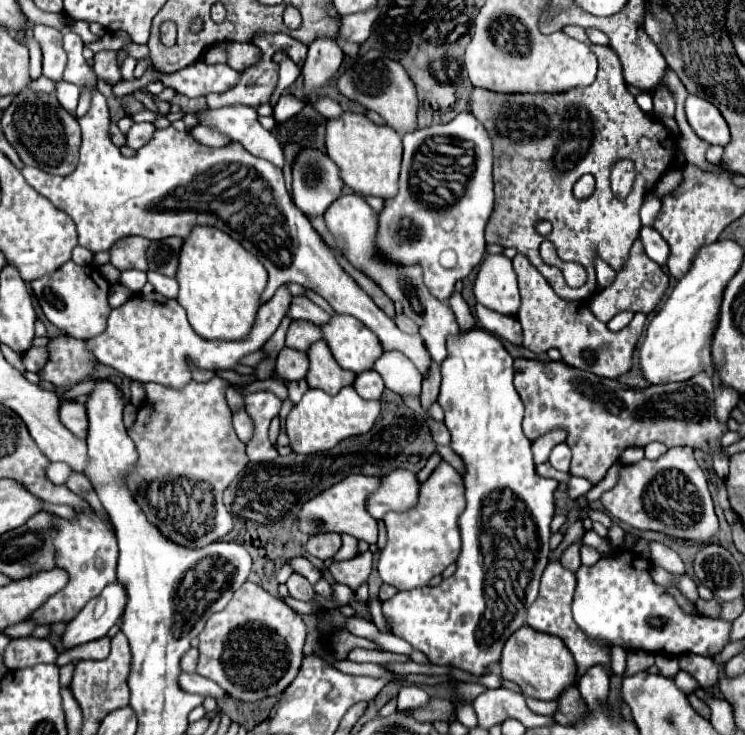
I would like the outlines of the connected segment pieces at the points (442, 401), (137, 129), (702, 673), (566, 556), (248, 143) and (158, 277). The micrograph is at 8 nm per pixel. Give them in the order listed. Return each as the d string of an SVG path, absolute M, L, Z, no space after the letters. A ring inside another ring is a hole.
M479 325L449 335L447 357L441 363L441 377L437 403L445 411L451 449L467 467L463 477L467 507L459 517L463 547L457 559L457 571L437 587L399 591L381 605L393 633L411 643L413 649L423 651L431 663L453 665L473 675L481 675L487 665L499 661L505 641L525 625L527 609L537 599L539 579L549 561L549 523L555 513L553 493L559 483L535 473L531 441L521 429L523 403L513 387L513 357L503 347L501 339Z
M135 123L127 133L127 147L141 149L149 141L149 137L153 137L153 133L155 133L153 123Z
M681 655L679 657L679 667L683 671L687 671L689 675L693 675L701 687L711 687L717 683L719 677L719 669L713 663L713 659L709 657L699 657L699 655Z
M581 541L573 543L571 547L567 547L561 555L561 565L563 567L569 567L571 571L575 571L579 565L581 565L581 559L579 559L579 547L581 547Z
M231 105L197 111L195 117L199 119L199 125L217 129L219 133L241 143L249 153L275 163L277 167L283 167L283 149L279 141L261 127L255 109L245 105Z
M147 271L147 279L155 287L155 291L161 293L163 297L171 297L173 299L179 293L177 281L175 279L169 279L169 277L165 277L165 275L157 273L157 271Z

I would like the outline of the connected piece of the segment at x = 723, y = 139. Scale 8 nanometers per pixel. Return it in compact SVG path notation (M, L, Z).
M689 95L685 101L685 113L689 125L703 141L721 147L729 143L729 127L715 105L707 103L697 95Z

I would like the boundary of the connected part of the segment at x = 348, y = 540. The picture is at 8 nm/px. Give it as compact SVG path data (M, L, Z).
M341 534L342 545L341 549L337 551L335 555L335 561L343 561L343 559L351 559L355 557L359 551L357 551L357 539L351 537L348 534Z

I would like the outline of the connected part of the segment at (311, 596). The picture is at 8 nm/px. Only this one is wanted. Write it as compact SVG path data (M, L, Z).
M293 573L293 575L287 579L287 583L285 583L285 585L289 587L289 595L291 595L291 597L295 597L295 599L299 599L299 601L311 603L311 601L315 601L315 597L317 597L317 593L315 593L313 585L311 585L303 575Z

